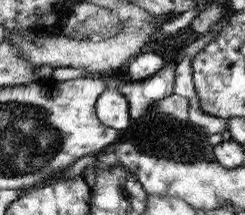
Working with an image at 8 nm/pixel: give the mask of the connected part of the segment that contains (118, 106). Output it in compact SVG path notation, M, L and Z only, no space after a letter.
M106 89L97 100L97 116L103 125L126 130L130 126L130 107L124 93L118 89Z

